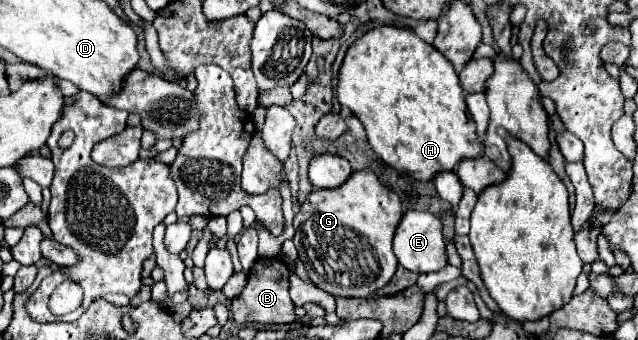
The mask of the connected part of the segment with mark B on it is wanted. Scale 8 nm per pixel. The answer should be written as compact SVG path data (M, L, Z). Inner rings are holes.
M281 256L275 258L259 258L249 272L249 282L245 290L233 298L231 312L237 324L259 322L259 324L293 324L295 322L295 306L289 298L289 276L291 270L285 266Z

